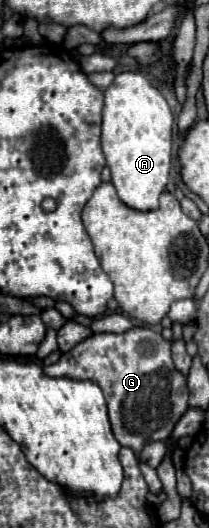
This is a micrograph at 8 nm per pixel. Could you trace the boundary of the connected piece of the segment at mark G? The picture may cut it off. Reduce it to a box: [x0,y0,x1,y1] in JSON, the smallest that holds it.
[43,327,189,453]

